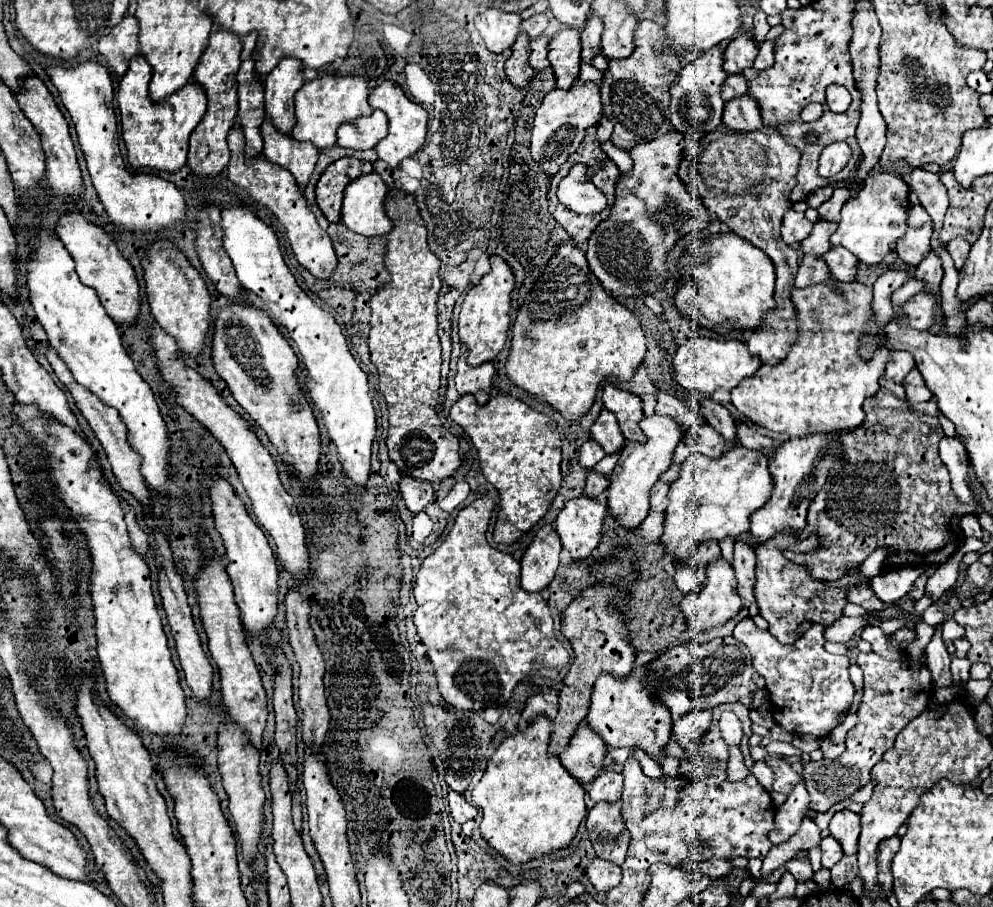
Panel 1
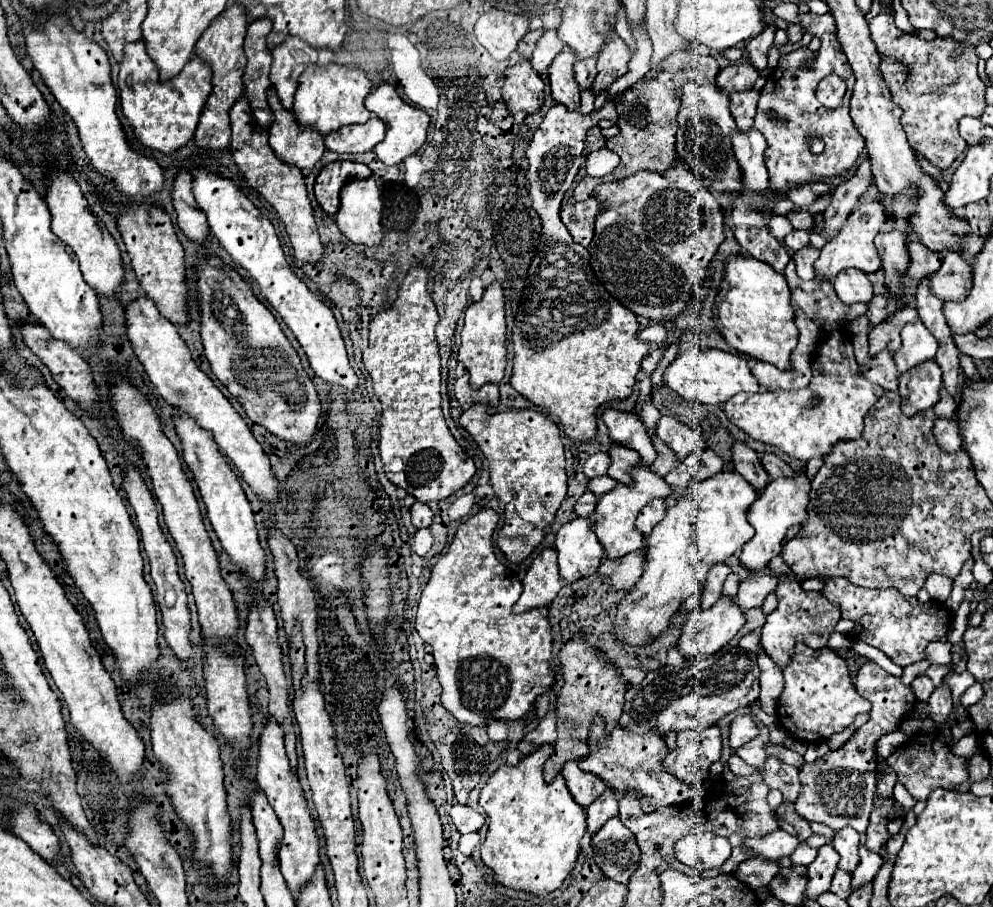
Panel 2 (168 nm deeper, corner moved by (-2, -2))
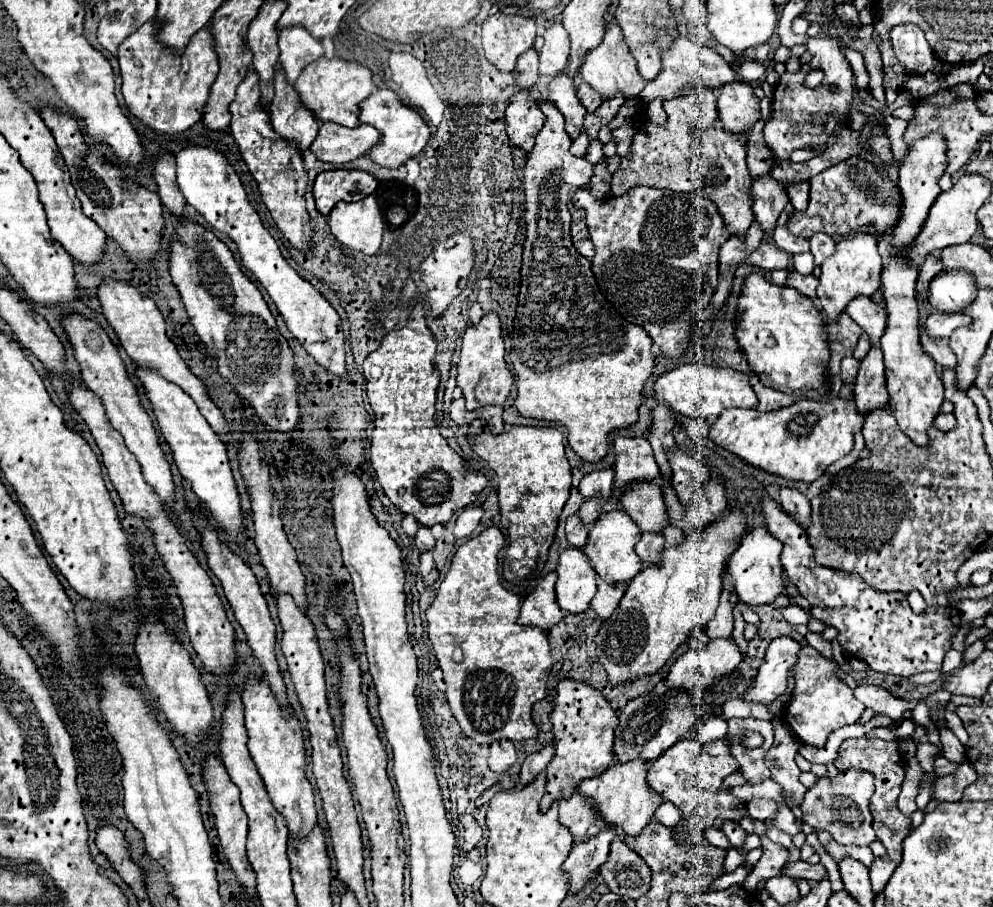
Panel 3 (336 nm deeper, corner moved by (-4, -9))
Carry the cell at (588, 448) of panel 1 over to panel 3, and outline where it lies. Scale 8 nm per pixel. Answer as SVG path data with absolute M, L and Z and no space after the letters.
M598 469L588 473L578 489L584 495L584 499L596 497L596 493L602 493L602 497L610 497L612 495L612 483L614 483L614 469Z

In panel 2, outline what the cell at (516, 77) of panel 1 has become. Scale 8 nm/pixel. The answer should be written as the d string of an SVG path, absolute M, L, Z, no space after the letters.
M520 60L506 70L506 82L502 86L502 98L510 114L524 112L534 114L544 104L544 82L534 72L528 60Z

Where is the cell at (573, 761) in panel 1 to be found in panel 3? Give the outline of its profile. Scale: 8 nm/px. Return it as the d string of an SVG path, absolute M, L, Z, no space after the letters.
M578 789L570 797L560 799L558 805L560 823L572 831L574 839L592 837L604 827L604 821L600 821L596 811L592 811L592 805L588 805L588 797L580 797Z

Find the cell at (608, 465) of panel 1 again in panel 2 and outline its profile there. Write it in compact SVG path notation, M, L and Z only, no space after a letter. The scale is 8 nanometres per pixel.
M598 476L598 478L590 480L588 490L594 492L594 496L604 496L606 492L614 490L616 484L618 484L618 482L614 482L614 478L610 478L610 476Z

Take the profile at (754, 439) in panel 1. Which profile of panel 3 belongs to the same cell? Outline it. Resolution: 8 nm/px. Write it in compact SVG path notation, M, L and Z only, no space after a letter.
M786 485L778 487L778 493L780 493L780 503L784 511L788 511L802 527L808 527L810 525L810 501L806 499L806 495Z

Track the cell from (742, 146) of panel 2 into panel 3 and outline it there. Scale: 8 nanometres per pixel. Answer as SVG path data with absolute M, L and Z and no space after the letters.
M764 173L760 177L752 179L752 211L756 221L762 225L762 229L772 235L776 221L784 209L784 205L788 203L788 195L782 189L782 185L772 179L770 173Z

